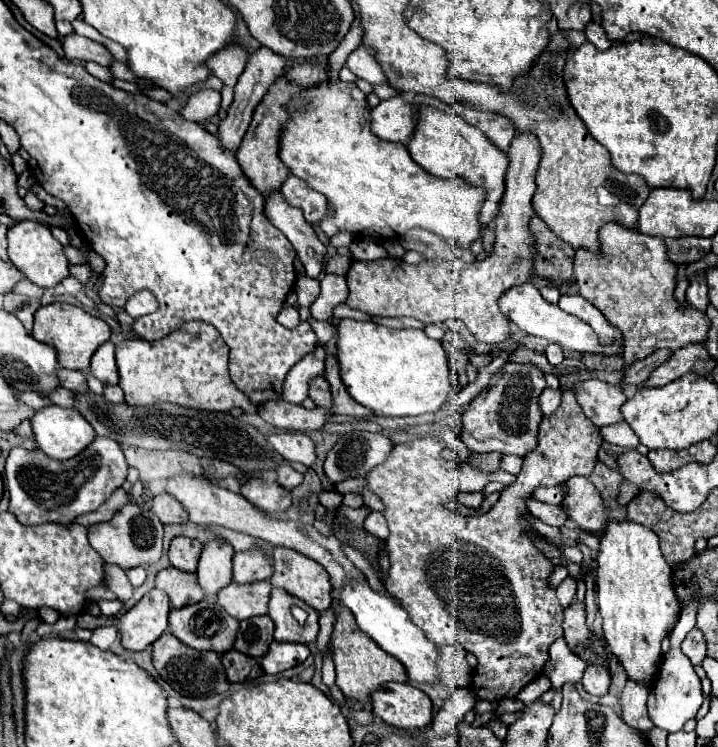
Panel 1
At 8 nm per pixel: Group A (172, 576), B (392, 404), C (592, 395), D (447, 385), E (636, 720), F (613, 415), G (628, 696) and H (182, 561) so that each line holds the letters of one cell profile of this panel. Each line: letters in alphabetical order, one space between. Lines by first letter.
A
B D
C F
E G
H

